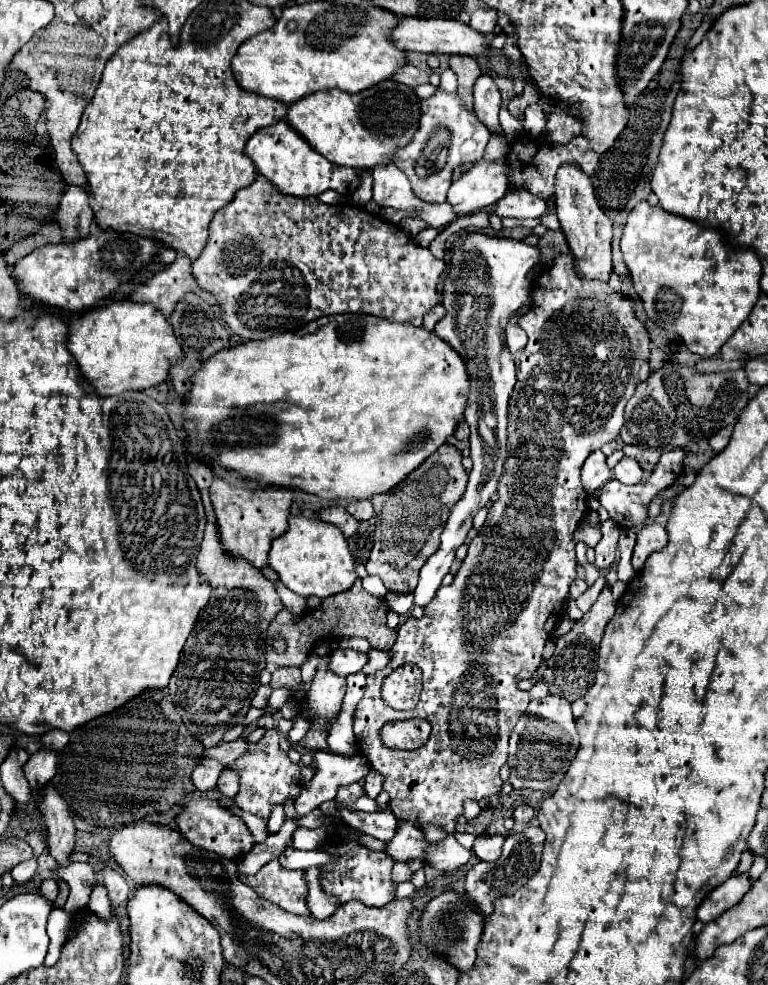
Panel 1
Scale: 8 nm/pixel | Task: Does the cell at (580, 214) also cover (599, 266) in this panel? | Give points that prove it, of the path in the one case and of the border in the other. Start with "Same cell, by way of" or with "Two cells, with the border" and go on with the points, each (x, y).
Same cell, by way of (592, 240)

